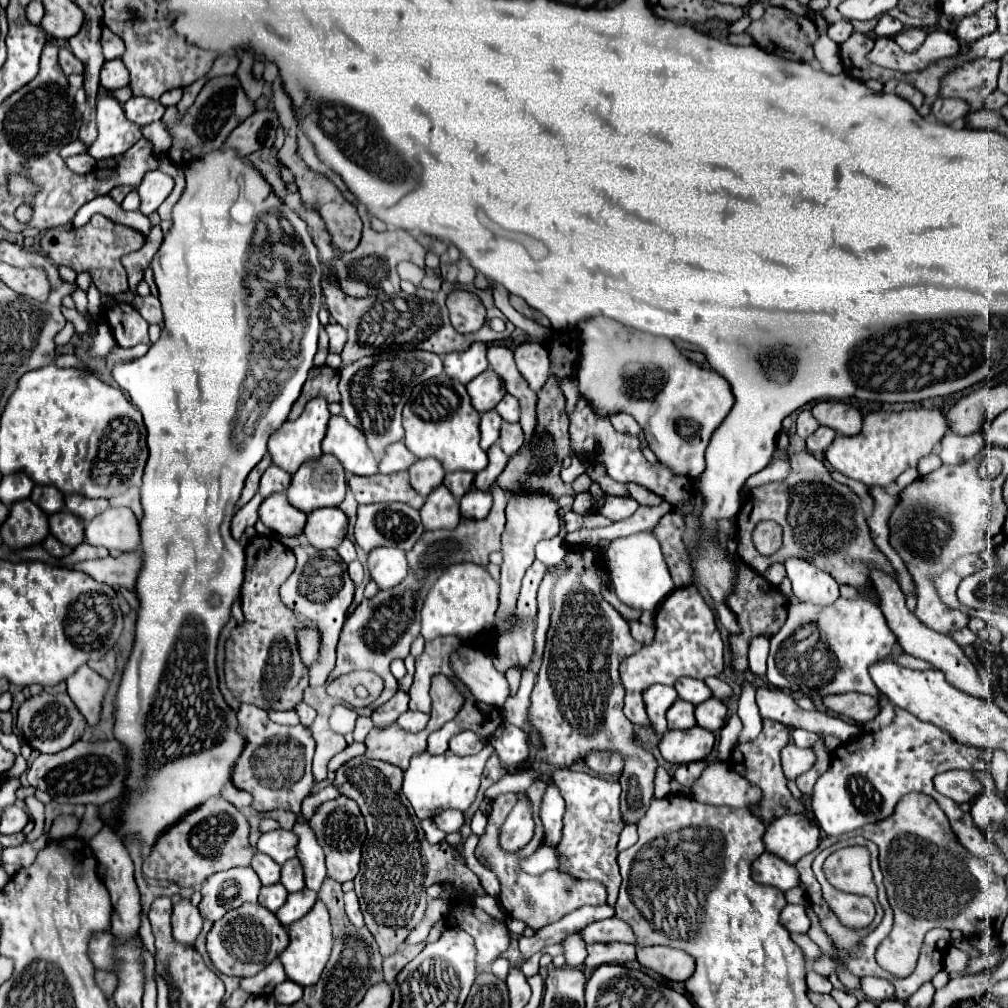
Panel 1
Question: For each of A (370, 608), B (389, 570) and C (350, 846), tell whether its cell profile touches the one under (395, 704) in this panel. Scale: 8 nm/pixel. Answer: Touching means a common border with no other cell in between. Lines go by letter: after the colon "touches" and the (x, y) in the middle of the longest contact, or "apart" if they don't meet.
A: touches (388, 700)
B: apart
C: apart

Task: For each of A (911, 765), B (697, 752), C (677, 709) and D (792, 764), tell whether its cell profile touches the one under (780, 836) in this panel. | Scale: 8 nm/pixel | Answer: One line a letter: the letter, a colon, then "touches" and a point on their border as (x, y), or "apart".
A: touches (818, 824)
B: apart
C: apart
D: apart

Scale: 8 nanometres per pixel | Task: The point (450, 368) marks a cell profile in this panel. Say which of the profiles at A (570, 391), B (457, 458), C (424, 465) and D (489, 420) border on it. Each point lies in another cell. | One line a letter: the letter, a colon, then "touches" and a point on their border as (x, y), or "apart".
A: apart
B: touches (454, 379)
C: apart
D: apart

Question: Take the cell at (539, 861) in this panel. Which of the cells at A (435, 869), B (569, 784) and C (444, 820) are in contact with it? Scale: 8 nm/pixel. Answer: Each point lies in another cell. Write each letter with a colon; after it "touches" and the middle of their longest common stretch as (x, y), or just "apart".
A: apart
B: touches (559, 858)
C: apart

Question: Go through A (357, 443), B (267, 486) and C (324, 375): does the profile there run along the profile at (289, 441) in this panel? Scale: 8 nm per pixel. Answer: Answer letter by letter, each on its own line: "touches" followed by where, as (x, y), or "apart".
A: touches (324, 436)
B: touches (281, 468)
C: touches (305, 405)

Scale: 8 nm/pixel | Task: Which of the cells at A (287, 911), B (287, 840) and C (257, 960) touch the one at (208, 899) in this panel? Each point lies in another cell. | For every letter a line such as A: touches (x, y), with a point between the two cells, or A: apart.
A: apart
B: apart
C: touches (234, 908)

